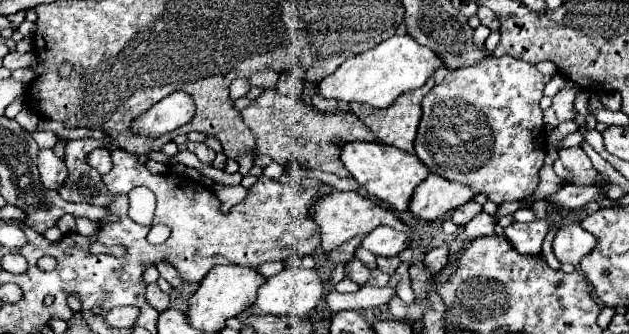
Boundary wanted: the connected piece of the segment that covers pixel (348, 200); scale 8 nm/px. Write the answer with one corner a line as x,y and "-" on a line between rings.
337,191
337,193
331,193
331,195
327,195
327,197
321,197
321,199
315,203
313,219
315,219
315,223
321,227
321,247
323,247
325,251
331,251
331,249
335,249
337,245
341,245
341,243
345,243
345,241
349,241
349,239
353,239
353,237
357,237
357,235
367,235
367,233
371,233
373,229
381,227
381,225
389,225
389,227
393,227
393,229
397,229
397,231
405,231
408,235
405,244
406,248
408,248
413,235
411,227
407,227
407,225
395,215
395,211
391,211
389,207
385,207
385,205
381,205
381,203
377,203
377,201
373,201
373,199
365,197
365,195
361,195
361,193
353,193
353,191
351,191
351,193
339,193
339,191

